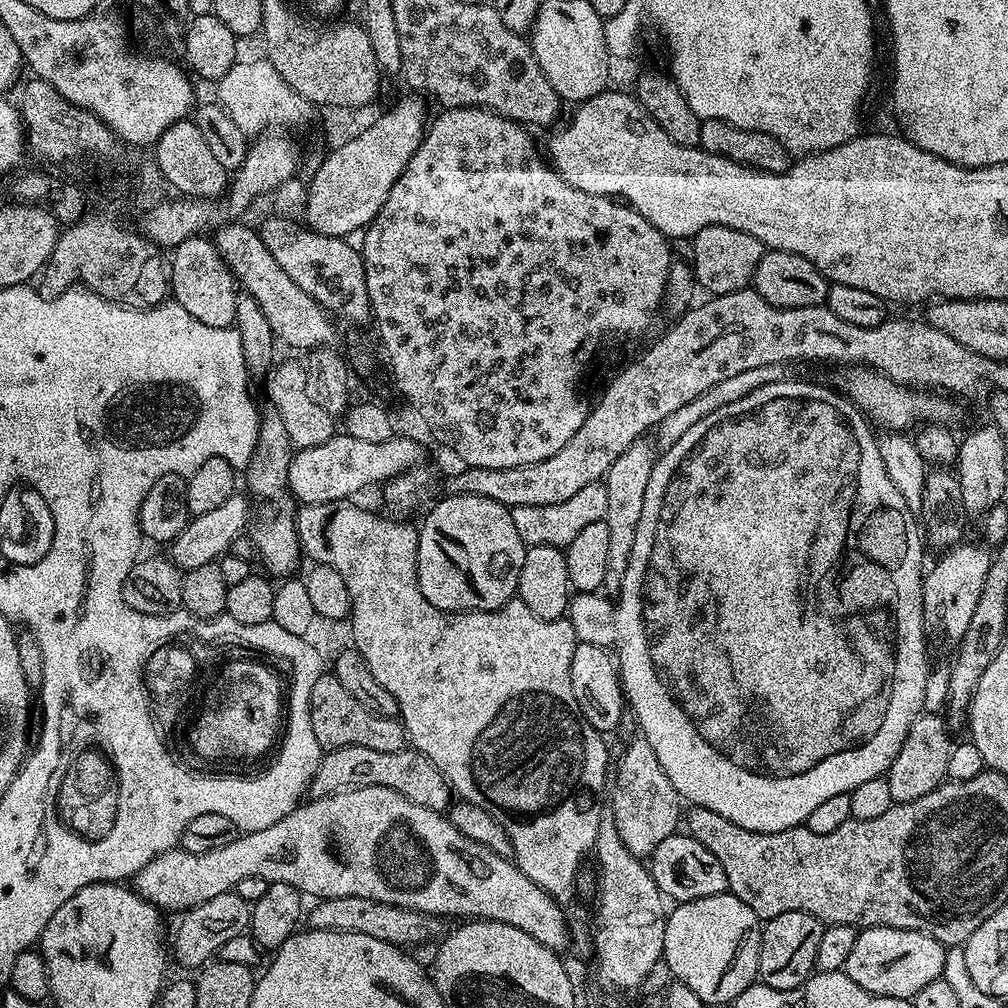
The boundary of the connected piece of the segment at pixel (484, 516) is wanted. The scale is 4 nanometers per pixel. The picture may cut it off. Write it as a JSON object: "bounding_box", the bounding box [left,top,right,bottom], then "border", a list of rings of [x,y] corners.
{"bounding_box":[418,494,526,612],"border":[[[448,494],[445,497],[427,509],[428,517],[418,528],[418,586],[426,594],[426,602],[444,612],[498,610],[517,595],[518,574],[522,574],[526,551],[522,538],[518,538],[512,509],[485,496]]]}

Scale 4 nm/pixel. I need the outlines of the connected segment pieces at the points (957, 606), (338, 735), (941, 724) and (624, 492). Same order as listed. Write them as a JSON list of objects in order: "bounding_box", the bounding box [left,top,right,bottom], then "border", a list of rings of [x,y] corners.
[{"bounding_box":[924,542,993,642],"border":[[[961,542],[945,551],[944,556],[931,569],[927,569],[924,578],[924,619],[927,627],[932,628],[940,636],[952,642],[959,642],[962,634],[966,634],[966,630],[970,626],[970,618],[974,615],[974,606],[978,606],[978,598],[982,594],[982,586],[986,582],[986,574],[992,565],[993,553],[987,552],[980,544],[967,544]]]},{"bounding_box":[308,674,406,752],"border":[[[322,674],[318,682],[314,682],[314,690],[310,690],[308,699],[310,710],[310,726],[314,730],[314,738],[318,738],[321,749],[345,748],[346,746],[366,746],[370,750],[383,752],[400,752],[406,747],[404,725],[399,719],[390,716],[375,716],[354,694],[342,687],[342,682],[331,674]]]},{"bounding_box":[886,712,954,804],"border":[[[924,712],[916,717],[916,721],[910,726],[906,742],[902,742],[902,750],[898,750],[898,758],[894,758],[886,773],[893,804],[914,802],[914,798],[922,798],[922,794],[930,794],[930,790],[945,783],[954,743],[953,737],[948,737],[948,731],[950,730],[943,715]]]},{"bounding_box":[601,439,656,599],"border":[[[647,439],[636,440],[627,448],[611,466],[604,479],[607,486],[607,526],[609,527],[609,556],[606,561],[606,573],[603,579],[601,593],[608,598],[617,599],[622,582],[625,580],[626,568],[629,566],[630,552],[634,546],[634,534],[642,514],[642,504],[645,501],[646,487],[653,472],[656,452]]]}]

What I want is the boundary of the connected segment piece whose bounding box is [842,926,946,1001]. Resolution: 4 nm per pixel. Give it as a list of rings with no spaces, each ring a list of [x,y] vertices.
[[[868,926],[857,935],[854,942],[854,950],[850,950],[850,958],[846,958],[842,971],[848,975],[862,990],[866,990],[875,996],[889,996],[899,1000],[911,1001],[912,997],[922,990],[922,986],[930,986],[930,982],[941,979],[944,975],[944,954],[945,945],[940,945],[927,930],[921,930],[919,934],[908,934],[904,940],[906,952],[902,958],[896,958],[896,964],[890,968],[876,966],[876,932],[878,942],[884,934],[888,934],[888,928],[883,926]]]

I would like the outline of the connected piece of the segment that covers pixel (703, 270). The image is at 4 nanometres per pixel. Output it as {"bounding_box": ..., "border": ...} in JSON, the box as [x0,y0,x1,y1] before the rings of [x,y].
{"bounding_box":[690,226,765,296],"border":[[[706,226],[691,237],[692,257],[690,263],[694,269],[694,279],[701,289],[705,288],[712,296],[725,296],[737,292],[752,284],[758,270],[758,262],[764,257],[765,246],[742,230],[726,226]]]}

